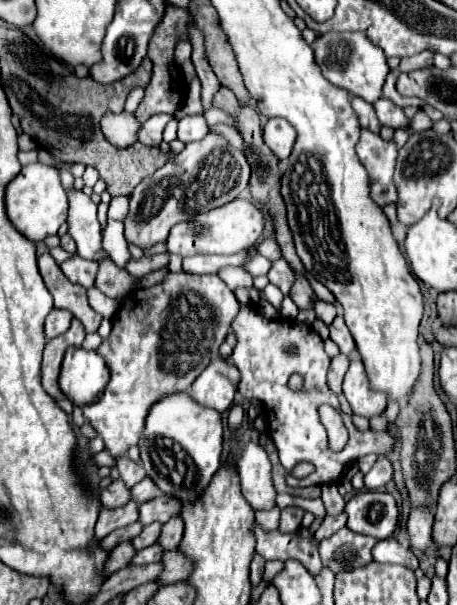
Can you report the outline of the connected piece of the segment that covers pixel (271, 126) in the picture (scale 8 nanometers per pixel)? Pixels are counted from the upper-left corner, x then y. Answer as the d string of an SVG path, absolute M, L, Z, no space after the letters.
M271 118L265 124L265 144L271 148L271 152L279 160L289 158L291 148L295 144L295 138L297 138L295 128L283 118Z

